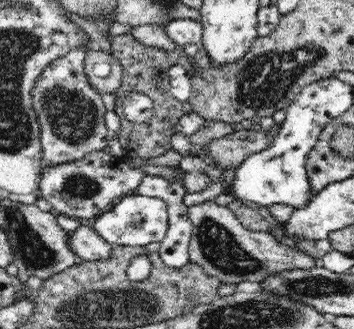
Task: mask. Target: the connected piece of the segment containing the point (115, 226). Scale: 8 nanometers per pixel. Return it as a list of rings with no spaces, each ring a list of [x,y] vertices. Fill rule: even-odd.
[[[132,193],[124,196],[110,211],[100,214],[91,226],[112,246],[145,246],[165,238],[169,229],[168,207],[162,199]]]

